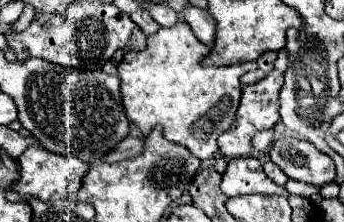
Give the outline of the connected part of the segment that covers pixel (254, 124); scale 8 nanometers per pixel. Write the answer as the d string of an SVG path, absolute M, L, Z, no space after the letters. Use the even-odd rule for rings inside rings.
M272 70L264 80L252 84L252 86L244 86L242 90L242 100L240 100L240 106L238 106L238 112L236 112L236 120L232 122L232 126L218 138L218 148L224 156L228 158L244 158L244 156L250 156L252 152L252 146L250 146L250 140L256 132L260 130L268 130L268 128L274 128L274 124L280 120L280 88L284 84L284 74L280 70Z

